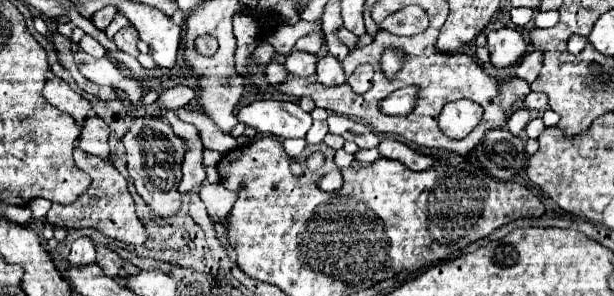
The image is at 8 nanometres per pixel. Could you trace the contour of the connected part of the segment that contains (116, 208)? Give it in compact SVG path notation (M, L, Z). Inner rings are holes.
M80 148L74 150L74 162L80 170L90 174L92 184L84 194L78 196L76 202L72 202L68 206L52 204L50 212L46 214L46 220L52 226L64 226L64 228L96 228L106 238L126 242L132 246L144 244L146 242L146 230L134 212L134 200L128 192L128 184L126 184L124 176L110 162L106 162L98 156L92 156Z

